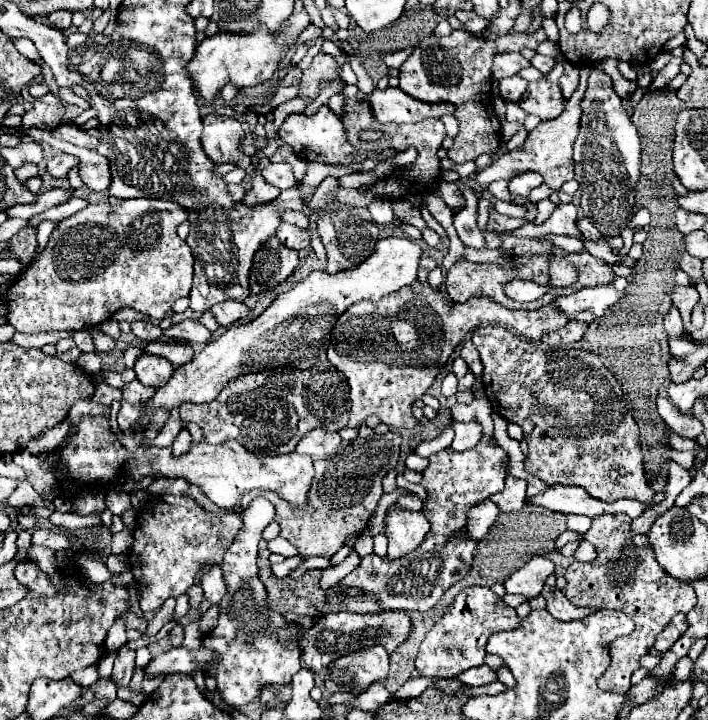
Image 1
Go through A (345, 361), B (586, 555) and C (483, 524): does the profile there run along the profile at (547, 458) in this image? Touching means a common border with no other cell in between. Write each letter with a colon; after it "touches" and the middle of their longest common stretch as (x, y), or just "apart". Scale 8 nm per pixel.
A: touches (495, 318)
B: apart
C: apart

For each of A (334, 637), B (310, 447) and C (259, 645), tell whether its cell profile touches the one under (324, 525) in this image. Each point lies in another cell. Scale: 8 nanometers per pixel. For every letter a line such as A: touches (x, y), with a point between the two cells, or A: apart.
A: apart
B: touches (331, 455)
C: touches (264, 498)

